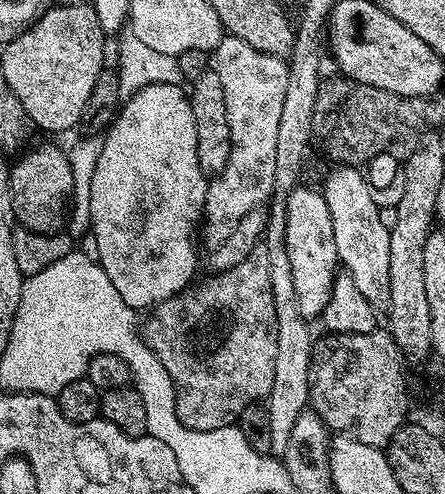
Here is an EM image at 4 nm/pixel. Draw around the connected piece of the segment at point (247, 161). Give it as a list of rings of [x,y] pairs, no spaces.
[[[229,35],[223,36],[222,42],[212,50],[212,67],[216,75],[220,75],[220,84],[224,87],[230,154],[224,171],[217,173],[206,186],[200,233],[207,250],[220,247],[220,243],[236,231],[236,223],[271,196],[276,166],[276,135],[279,134],[289,75],[283,58],[256,51],[256,47],[244,43],[244,39]]]

